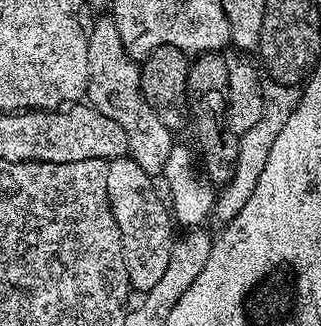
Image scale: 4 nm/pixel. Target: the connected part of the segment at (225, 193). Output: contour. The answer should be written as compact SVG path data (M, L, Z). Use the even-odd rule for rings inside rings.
M272 79L266 80L262 87L262 118L255 123L253 129L243 134L243 144L239 151L237 166L233 172L233 178L216 194L213 202L212 220L218 221L218 226L228 225L239 211L243 211L247 199L251 199L251 191L255 191L255 183L259 183L259 175L263 171L263 163L267 163L267 154L271 152L271 143L279 131L283 131L283 123L291 119L291 111L295 111L299 93L292 85L284 85Z

